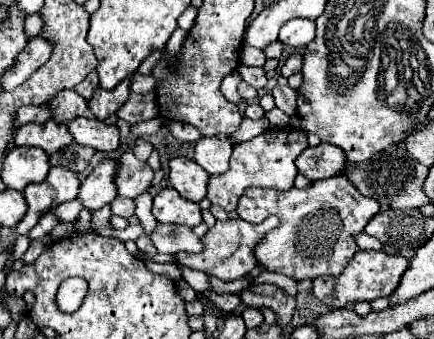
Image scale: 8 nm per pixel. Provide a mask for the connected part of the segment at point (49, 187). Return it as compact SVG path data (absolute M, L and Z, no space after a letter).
M50 167L48 179L44 179L42 183L30 183L24 189L28 211L24 219L18 223L16 233L18 235L28 233L44 213L56 209L66 201L76 199L78 187L80 187L80 181L74 171L64 167Z

